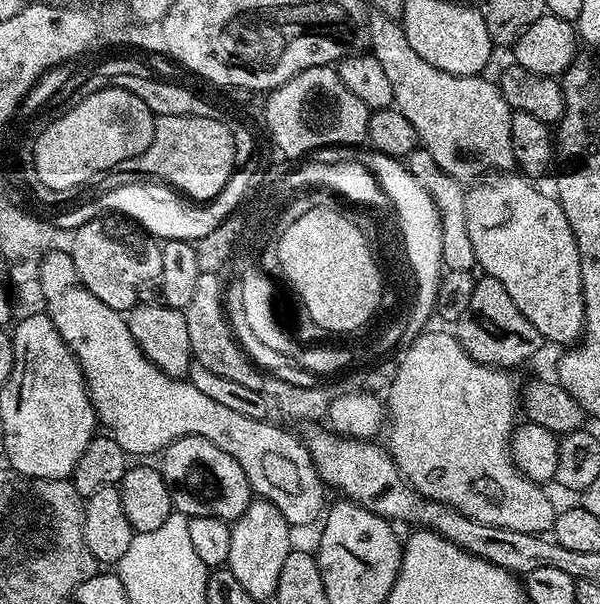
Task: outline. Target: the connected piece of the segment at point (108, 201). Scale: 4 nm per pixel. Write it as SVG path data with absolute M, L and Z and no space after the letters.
M244 165L235 170L228 183L221 189L220 195L214 197L214 200L207 202L203 207L189 205L181 194L161 183L129 181L126 186L115 187L113 191L100 193L94 201L88 201L76 209L70 209L53 216L52 222L56 227L74 231L84 223L99 220L103 216L103 212L106 213L110 210L132 219L158 237L157 240L194 243L197 239L219 230L223 221L240 209L238 207L254 177L251 167Z

